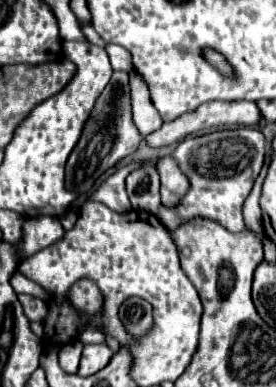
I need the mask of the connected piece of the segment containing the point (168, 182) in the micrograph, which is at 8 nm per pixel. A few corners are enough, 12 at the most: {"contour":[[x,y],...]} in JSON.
{"contour":[[171,156],[155,158],[161,178],[161,204],[177,206],[189,178]]}

